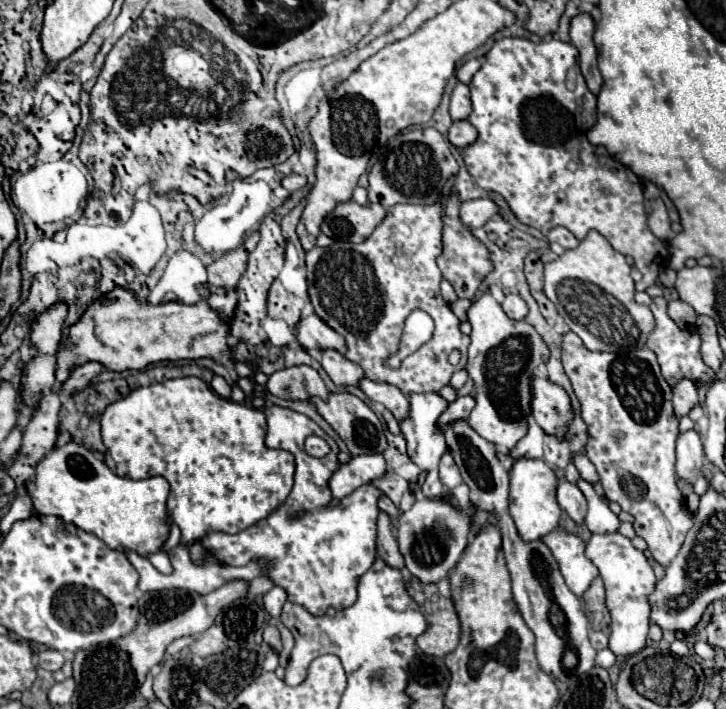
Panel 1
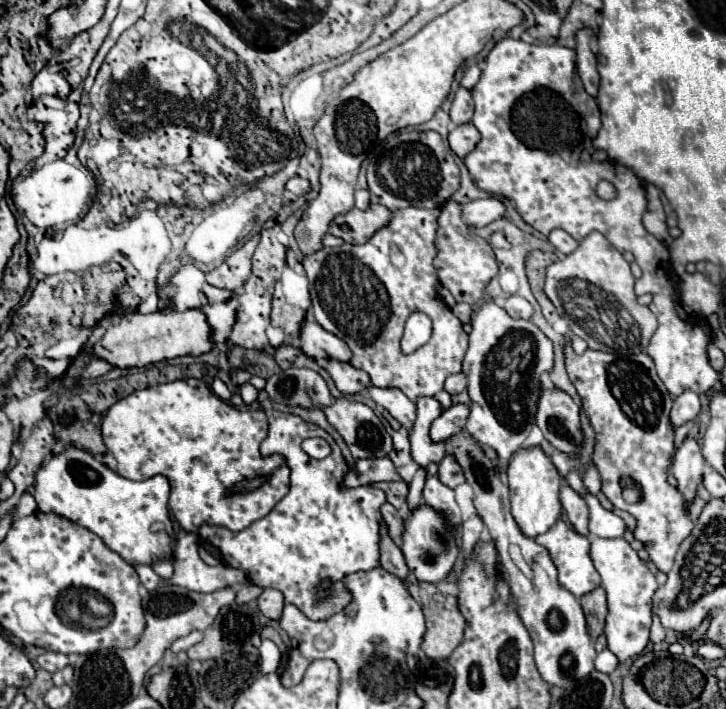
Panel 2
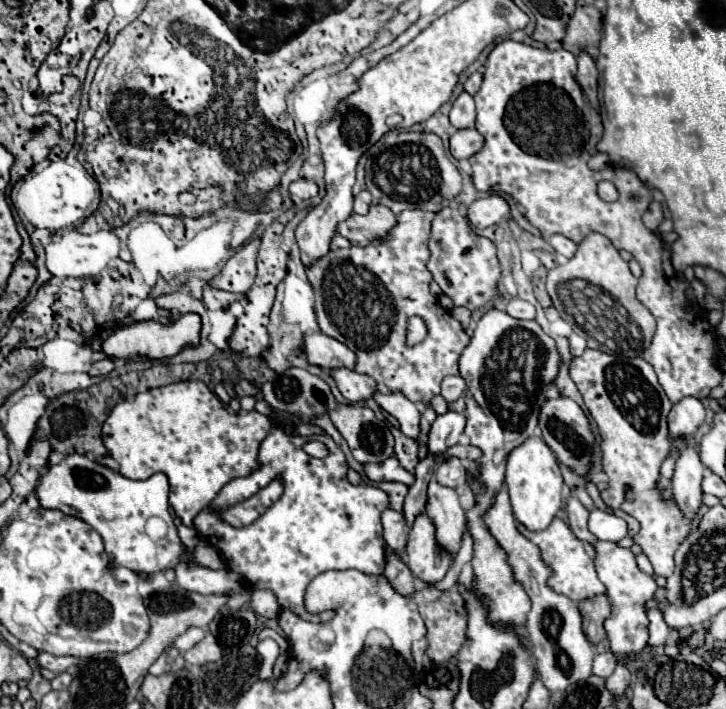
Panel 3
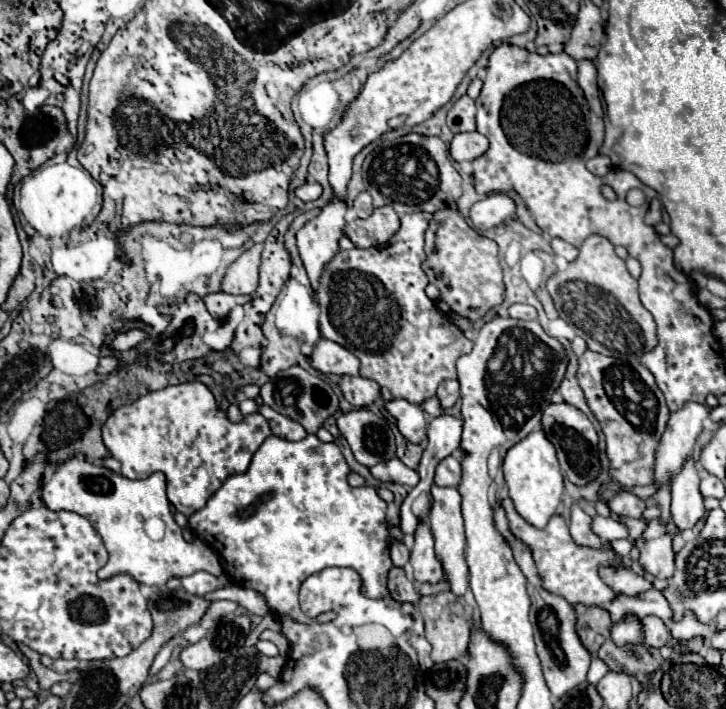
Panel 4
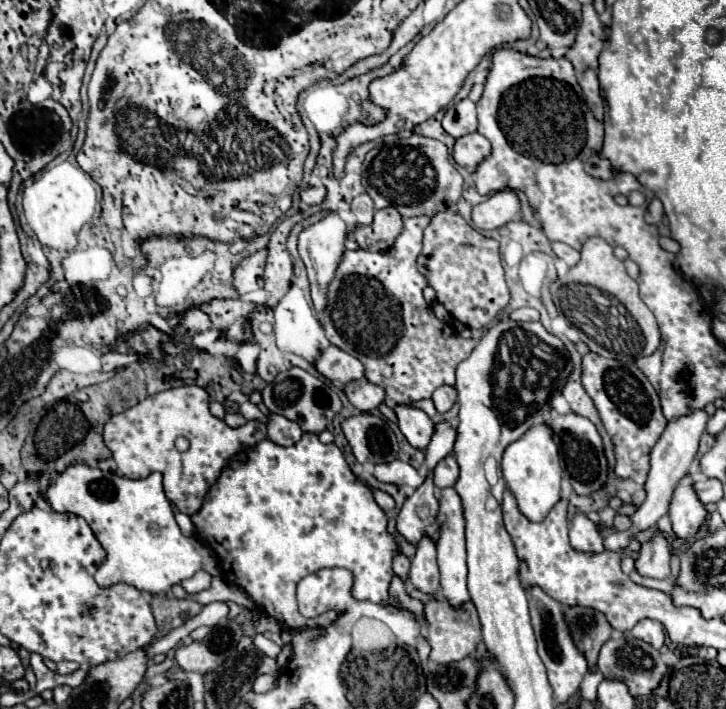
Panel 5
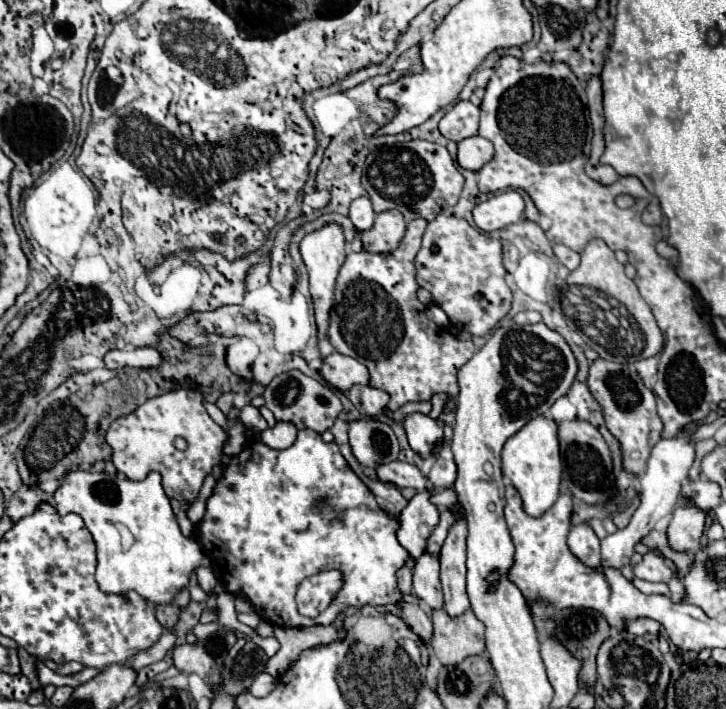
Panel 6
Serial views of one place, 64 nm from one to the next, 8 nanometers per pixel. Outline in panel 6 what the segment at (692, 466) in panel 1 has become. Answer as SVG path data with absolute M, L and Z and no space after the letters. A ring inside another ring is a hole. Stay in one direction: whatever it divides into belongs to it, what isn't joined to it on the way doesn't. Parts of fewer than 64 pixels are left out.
M680 500L666 532L670 548L676 552L696 554L700 550L700 536L704 532L704 520L706 520L704 512L696 512L692 504Z

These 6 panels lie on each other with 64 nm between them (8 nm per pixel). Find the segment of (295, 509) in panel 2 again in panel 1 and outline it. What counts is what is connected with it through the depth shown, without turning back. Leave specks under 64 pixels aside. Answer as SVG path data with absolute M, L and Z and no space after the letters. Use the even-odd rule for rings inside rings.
M270 406L264 410L268 420L268 434L266 434L266 446L268 448L280 448L294 456L296 472L294 472L294 488L290 496L280 504L268 518L252 524L250 528L238 532L238 534L226 534L226 532L208 532L202 538L202 546L208 548L208 552L222 564L230 566L246 566L252 560L264 560L266 562L266 576L280 588L286 590L288 600L304 606L312 616L322 616L330 608L341 611L350 607L356 601L356 580L374 564L376 560L376 518L378 518L378 500L382 498L382 492L374 484L364 484L356 488L352 494L344 496L338 504L332 506L332 492L328 488L328 480L338 470L338 444L308 416L298 414L288 408ZM310 436L322 436L332 452L324 458L312 458L304 452L304 440Z

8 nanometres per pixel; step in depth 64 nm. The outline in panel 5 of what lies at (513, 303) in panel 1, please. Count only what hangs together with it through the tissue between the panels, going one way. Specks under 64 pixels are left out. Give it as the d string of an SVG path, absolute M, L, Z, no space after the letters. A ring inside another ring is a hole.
M520 308L520 310L514 310L510 318L516 322L534 322L534 320L540 320L540 314L534 308Z

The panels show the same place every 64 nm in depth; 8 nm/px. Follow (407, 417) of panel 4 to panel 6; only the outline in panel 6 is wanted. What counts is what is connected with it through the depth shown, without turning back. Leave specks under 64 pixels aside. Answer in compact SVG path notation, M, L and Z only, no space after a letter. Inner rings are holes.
M412 414L404 420L404 430L408 434L408 442L416 454L422 458L434 456L434 448L442 444L444 432L442 426L424 414Z

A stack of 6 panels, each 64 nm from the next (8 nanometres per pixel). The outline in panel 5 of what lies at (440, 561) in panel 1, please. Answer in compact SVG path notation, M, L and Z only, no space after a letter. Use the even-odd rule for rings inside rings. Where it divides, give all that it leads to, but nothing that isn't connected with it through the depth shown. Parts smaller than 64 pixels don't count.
M424 536L424 540L416 548L416 556L410 566L410 582L420 592L426 592L432 598L438 598L440 574L438 574L438 562L436 562L436 546L428 536Z

